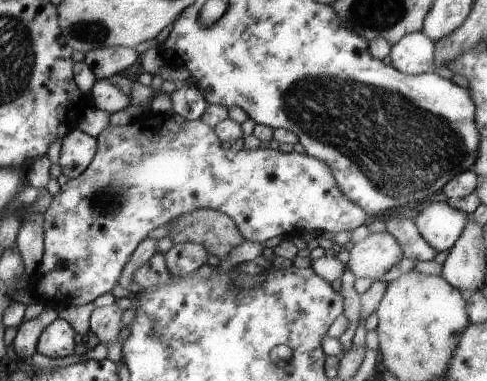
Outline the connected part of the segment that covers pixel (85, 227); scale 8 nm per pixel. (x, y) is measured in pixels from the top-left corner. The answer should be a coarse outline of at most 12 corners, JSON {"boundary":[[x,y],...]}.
{"boundary":[[109,123],[31,290],[83,306],[201,208],[261,245],[372,219],[324,160]]}

